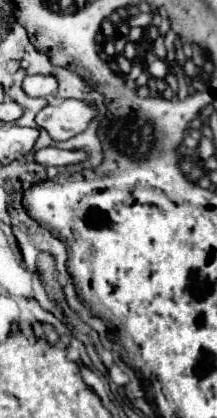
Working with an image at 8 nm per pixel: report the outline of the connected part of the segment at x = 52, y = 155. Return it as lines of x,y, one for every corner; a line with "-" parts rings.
43,148
35,152
35,162
41,166
65,166
65,164
77,164
83,162
87,154
83,150
71,152
71,150
59,150
59,148

